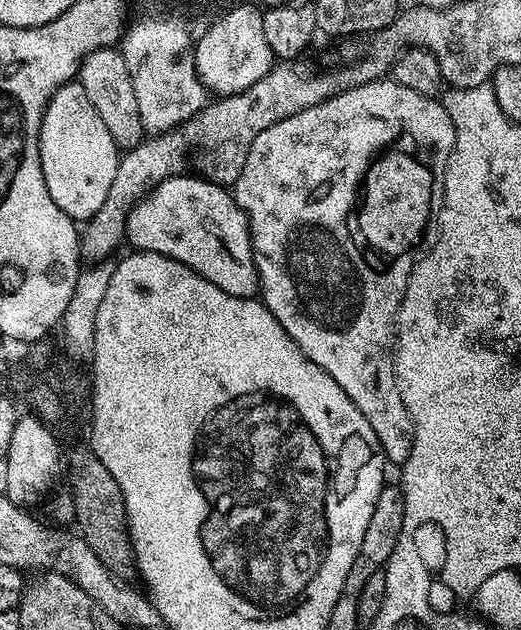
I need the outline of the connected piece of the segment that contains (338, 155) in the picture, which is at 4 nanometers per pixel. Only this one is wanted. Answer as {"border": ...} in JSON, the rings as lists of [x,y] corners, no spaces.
{"border":[[[379,79],[369,81],[363,85],[353,85],[350,89],[343,89],[342,92],[334,93],[328,99],[324,99],[320,103],[316,103],[312,107],[300,111],[296,115],[288,115],[288,119],[280,119],[280,123],[272,123],[272,127],[268,127],[268,131],[260,131],[260,135],[256,135],[256,139],[252,139],[252,147],[248,147],[248,155],[244,159],[244,171],[240,171],[240,175],[234,180],[232,186],[234,202],[246,213],[246,218],[250,224],[252,251],[254,252],[254,262],[256,263],[256,271],[258,272],[258,293],[260,294],[262,304],[268,307],[268,311],[272,311],[272,315],[276,315],[276,323],[280,323],[280,327],[284,327],[284,331],[288,331],[288,335],[300,347],[302,354],[312,363],[316,363],[316,367],[324,367],[324,371],[328,371],[328,375],[332,375],[332,379],[336,379],[336,383],[340,383],[340,387],[344,387],[344,395],[348,395],[348,399],[352,399],[352,403],[356,403],[360,415],[364,415],[364,419],[368,419],[372,431],[376,431],[376,439],[382,444],[382,452],[386,454],[387,462],[394,467],[401,467],[406,462],[408,455],[412,451],[412,443],[414,442],[414,424],[404,407],[404,399],[400,399],[400,391],[396,391],[396,379],[394,378],[394,343],[396,340],[398,308],[402,302],[402,296],[406,290],[410,272],[414,269],[414,256],[421,252],[419,249],[422,245],[422,240],[426,236],[428,236],[427,238],[431,236],[431,226],[435,224],[438,213],[442,209],[444,171],[450,158],[450,152],[453,150],[454,128],[452,127],[452,119],[448,115],[445,104],[437,96],[425,97],[424,95],[420,95],[420,91],[412,91],[409,87],[401,85],[399,81]]]}

